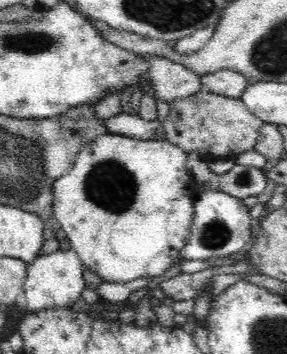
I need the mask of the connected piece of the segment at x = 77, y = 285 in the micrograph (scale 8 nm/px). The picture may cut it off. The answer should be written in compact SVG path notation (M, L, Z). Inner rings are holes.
M57 250L47 255L38 255L33 263L28 264L27 277L23 292L26 297L26 312L35 313L49 308L65 308L81 299L81 291L85 289L84 269L81 258L71 250Z

